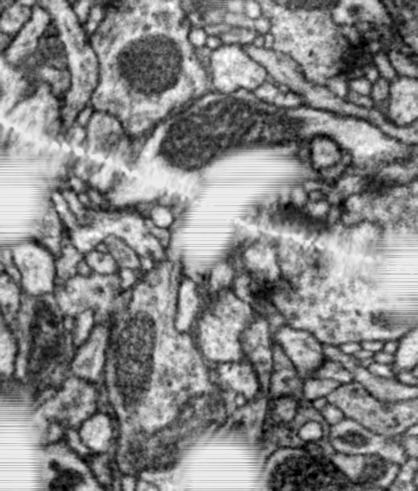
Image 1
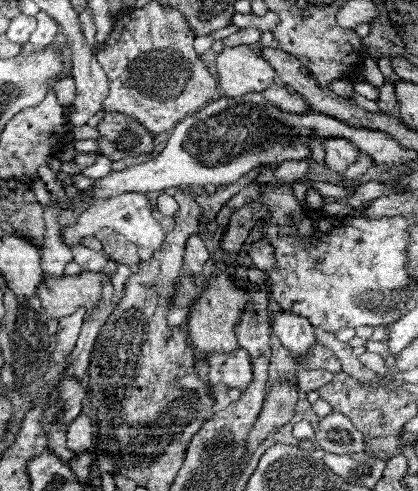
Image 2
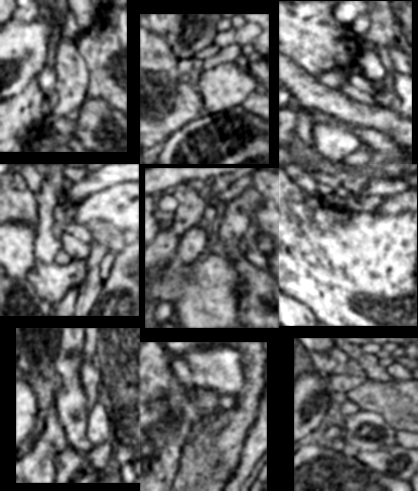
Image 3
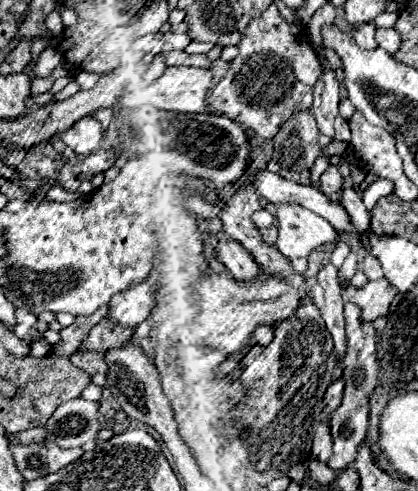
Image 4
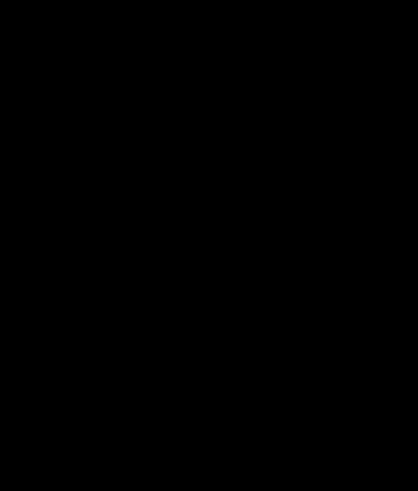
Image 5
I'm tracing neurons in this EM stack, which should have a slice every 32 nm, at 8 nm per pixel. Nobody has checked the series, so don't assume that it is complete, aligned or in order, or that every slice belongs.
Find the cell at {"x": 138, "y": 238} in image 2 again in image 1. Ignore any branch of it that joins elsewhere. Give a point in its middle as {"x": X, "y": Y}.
{"x": 131, "y": 227}

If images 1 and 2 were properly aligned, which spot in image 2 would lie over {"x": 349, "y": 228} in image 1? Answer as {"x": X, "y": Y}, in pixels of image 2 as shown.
{"x": 370, "y": 225}

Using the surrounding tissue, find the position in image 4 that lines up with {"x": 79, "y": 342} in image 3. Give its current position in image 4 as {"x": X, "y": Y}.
{"x": 353, "y": 361}

